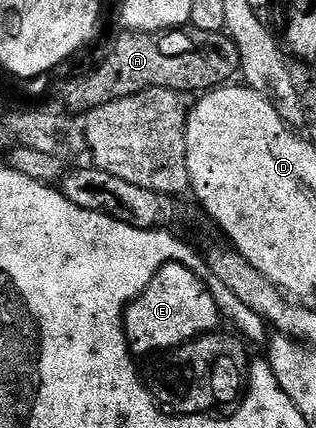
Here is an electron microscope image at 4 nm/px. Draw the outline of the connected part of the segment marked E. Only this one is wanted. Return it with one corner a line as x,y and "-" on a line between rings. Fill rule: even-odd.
167,263
125,310
124,331
128,334
128,347
136,357
181,347
183,343
219,328
216,326
220,323
220,307
201,276
177,263

